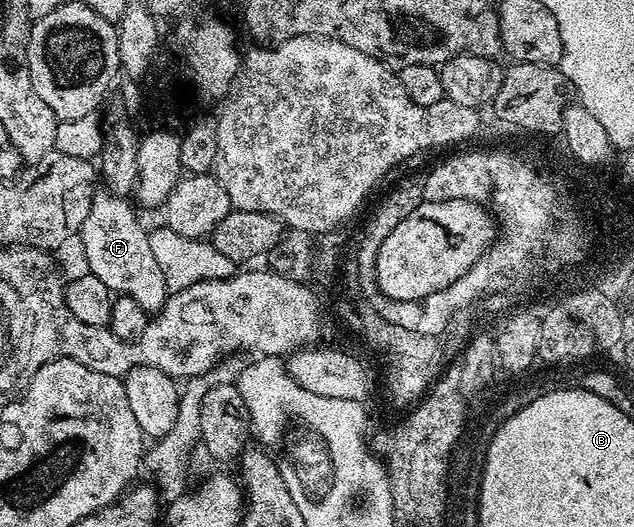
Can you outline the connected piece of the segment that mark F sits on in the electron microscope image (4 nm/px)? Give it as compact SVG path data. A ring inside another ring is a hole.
M106 190L96 191L93 202L89 206L89 214L79 232L78 239L83 240L83 256L87 259L86 271L92 272L113 294L128 296L137 302L149 314L159 313L169 295L165 286L165 278L161 274L161 266L157 266L157 258L153 258L153 246L148 229L143 229L141 221L135 217L133 209L127 205L128 201L122 196L114 196Z

